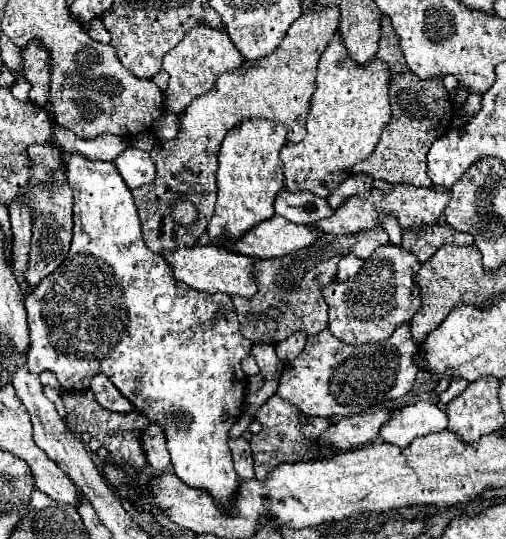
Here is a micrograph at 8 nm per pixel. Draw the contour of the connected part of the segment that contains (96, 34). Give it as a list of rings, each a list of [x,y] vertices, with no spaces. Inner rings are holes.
[[[94,19],[88,24],[83,26],[86,31],[89,31],[89,35],[97,41],[101,41],[103,44],[109,44],[111,41],[111,35],[107,29],[105,29],[103,23],[99,19]]]

